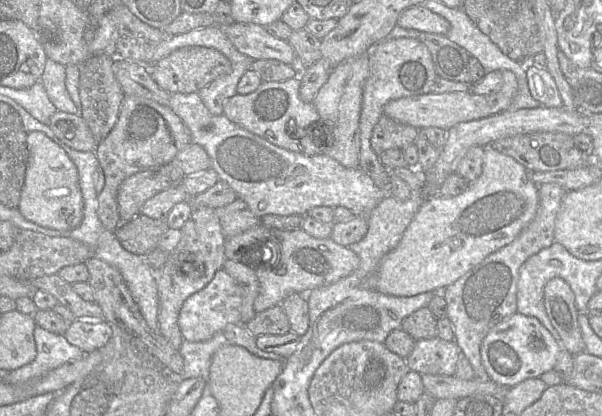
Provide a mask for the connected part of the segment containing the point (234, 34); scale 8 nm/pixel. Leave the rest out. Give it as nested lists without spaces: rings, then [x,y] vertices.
[[[238,22],[219,26],[236,49],[254,61],[276,59],[296,68],[296,54],[291,45],[271,35],[266,27]]]

